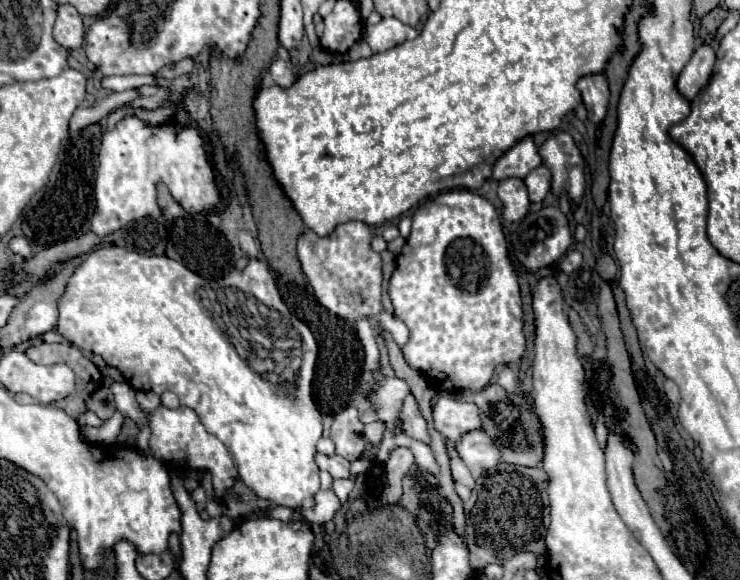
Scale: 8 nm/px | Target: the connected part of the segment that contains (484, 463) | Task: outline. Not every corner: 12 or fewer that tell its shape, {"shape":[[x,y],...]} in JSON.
{"shape":[[482,430],[466,432],[454,448],[474,478],[502,462]]}

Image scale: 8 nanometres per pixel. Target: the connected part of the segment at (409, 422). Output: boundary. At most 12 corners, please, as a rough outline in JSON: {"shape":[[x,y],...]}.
{"shape":[[410,394],[402,408],[402,430],[430,442],[426,422]]}

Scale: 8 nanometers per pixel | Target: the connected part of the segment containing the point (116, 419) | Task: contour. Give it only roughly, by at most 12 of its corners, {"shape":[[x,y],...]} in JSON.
{"shape":[[116,412],[100,428],[80,428],[86,442],[108,446],[116,440],[122,416]]}

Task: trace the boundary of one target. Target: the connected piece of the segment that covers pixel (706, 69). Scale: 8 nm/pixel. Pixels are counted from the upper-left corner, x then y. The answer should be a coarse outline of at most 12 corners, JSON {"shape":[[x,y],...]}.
{"shape":[[708,44],[692,54],[676,80],[690,102],[708,84],[716,54]]}

